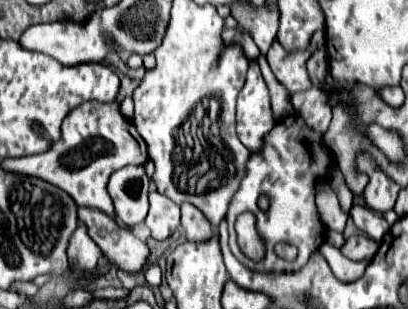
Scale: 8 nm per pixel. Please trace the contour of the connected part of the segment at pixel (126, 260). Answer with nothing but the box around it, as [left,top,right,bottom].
[79,208,149,274]

